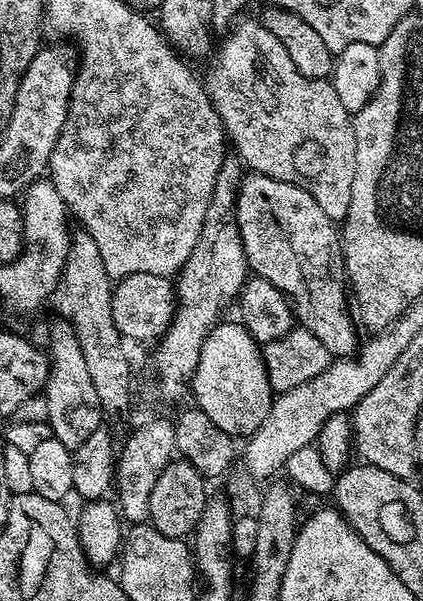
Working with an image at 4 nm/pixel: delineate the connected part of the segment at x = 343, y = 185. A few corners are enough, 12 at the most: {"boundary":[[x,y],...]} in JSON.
{"boundary":[[258,18],[201,75],[244,168],[349,213],[357,141],[330,81]]}

